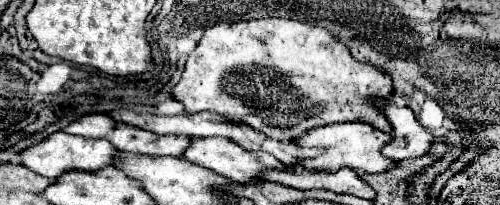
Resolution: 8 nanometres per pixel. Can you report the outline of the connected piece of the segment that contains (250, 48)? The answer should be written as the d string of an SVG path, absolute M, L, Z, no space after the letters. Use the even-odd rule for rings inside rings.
M261 18L207 28L197 48L189 54L181 82L173 88L171 96L183 104L187 114L209 110L225 120L245 122L269 138L291 140L293 136L299 136L315 126L333 122L367 122L375 124L375 128L383 132L391 132L387 118L371 104L373 96L389 98L391 92L393 84L389 74L351 58L347 46L337 42L325 28L285 18ZM289 100L299 108L289 108Z

